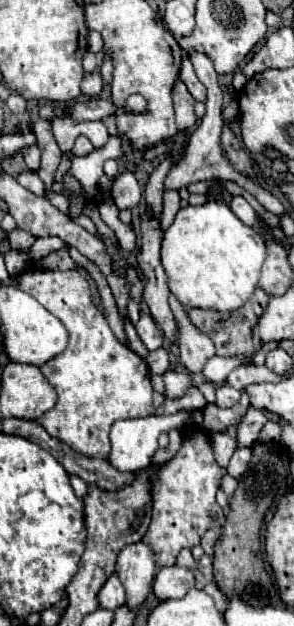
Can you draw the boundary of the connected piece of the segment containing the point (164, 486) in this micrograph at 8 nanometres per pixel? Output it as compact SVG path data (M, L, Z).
M188 428L178 454L154 476L152 526L148 526L142 540L154 548L158 566L174 566L182 548L198 546L206 530L220 530L224 526L226 516L214 500L224 476L226 470L214 460L210 436L198 428Z

